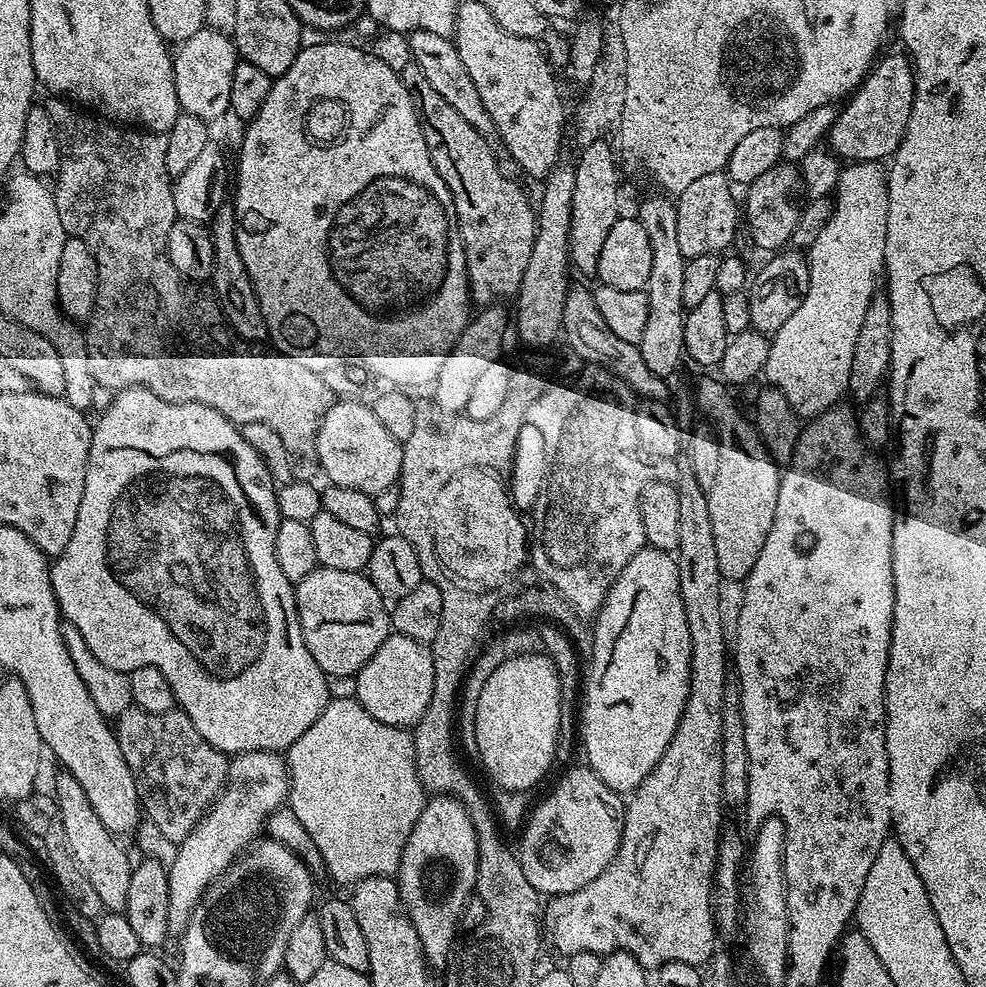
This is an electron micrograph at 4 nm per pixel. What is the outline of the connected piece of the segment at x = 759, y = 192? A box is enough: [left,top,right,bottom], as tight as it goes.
[742,162,805,254]

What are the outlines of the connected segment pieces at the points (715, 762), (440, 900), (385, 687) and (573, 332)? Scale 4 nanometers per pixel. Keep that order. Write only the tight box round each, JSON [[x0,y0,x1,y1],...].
[[542,454,730,970],[394,795,478,969],[354,634,434,729],[562,283,668,401]]

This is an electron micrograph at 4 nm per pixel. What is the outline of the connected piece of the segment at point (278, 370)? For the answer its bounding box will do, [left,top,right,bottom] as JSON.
[46,98,334,464]

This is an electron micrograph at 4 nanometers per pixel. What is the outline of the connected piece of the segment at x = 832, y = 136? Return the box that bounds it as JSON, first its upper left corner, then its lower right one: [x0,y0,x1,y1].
[826,55,916,162]

